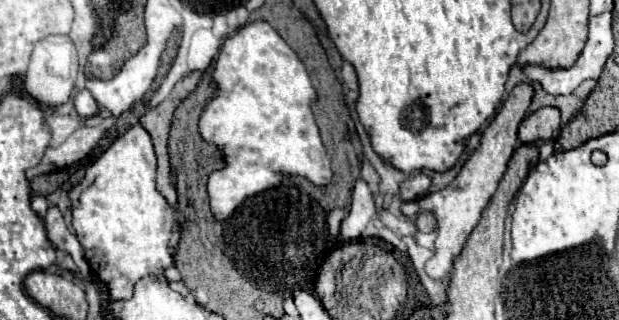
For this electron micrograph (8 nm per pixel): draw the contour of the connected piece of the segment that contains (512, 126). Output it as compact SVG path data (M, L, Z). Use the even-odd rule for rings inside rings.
M527 82L517 84L509 92L509 96L503 102L501 110L497 112L497 116L485 128L479 148L463 164L463 168L459 170L457 178L445 190L435 192L435 194L427 194L425 198L419 200L421 210L433 212L435 218L437 218L437 232L439 232L439 236L435 240L435 248L437 250L435 250L433 260L429 260L425 264L425 272L431 278L441 278L441 280L447 278L447 274L451 272L451 266L453 266L453 258L461 252L467 236L471 234L471 230L479 222L483 208L491 200L491 196L493 196L493 192L495 192L501 176L505 174L509 158L511 158L511 154L517 148L519 126L521 126L521 122L523 122L523 118L525 118L525 114L529 110L529 106L531 106L533 94L535 94L535 90L533 90L531 84L527 84Z

